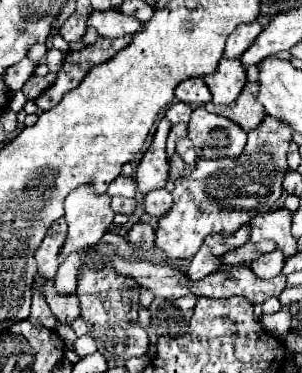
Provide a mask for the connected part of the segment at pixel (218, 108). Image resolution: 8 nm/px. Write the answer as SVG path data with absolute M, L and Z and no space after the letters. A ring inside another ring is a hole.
M247 83L241 91L241 95L229 103L229 105L213 105L207 103L203 105L207 111L227 117L235 123L239 123L245 131L249 129L257 129L257 125L263 121L265 117L265 109L259 105L257 101L257 93L259 93L259 83Z

